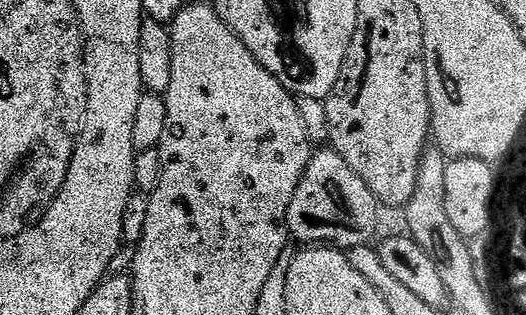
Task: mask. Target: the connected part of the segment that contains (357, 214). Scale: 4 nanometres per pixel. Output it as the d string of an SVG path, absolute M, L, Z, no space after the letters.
M331 148L321 149L325 150L310 157L303 180L292 196L286 231L305 246L330 245L344 250L364 246L375 238L380 202L338 153Z

